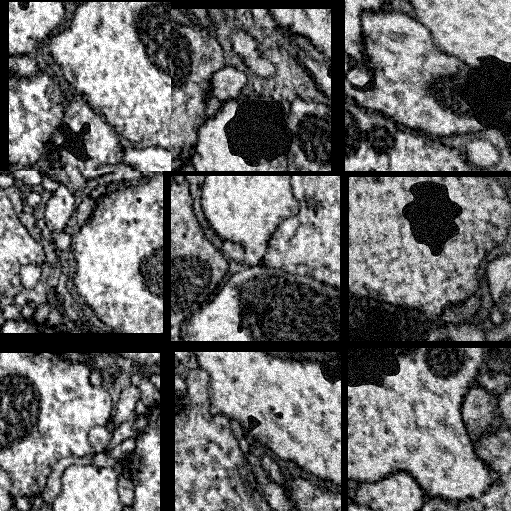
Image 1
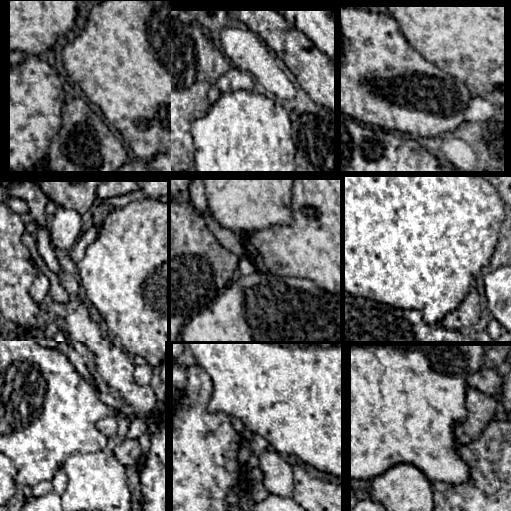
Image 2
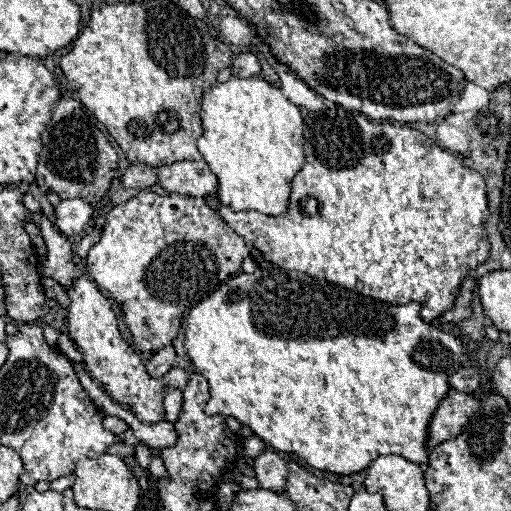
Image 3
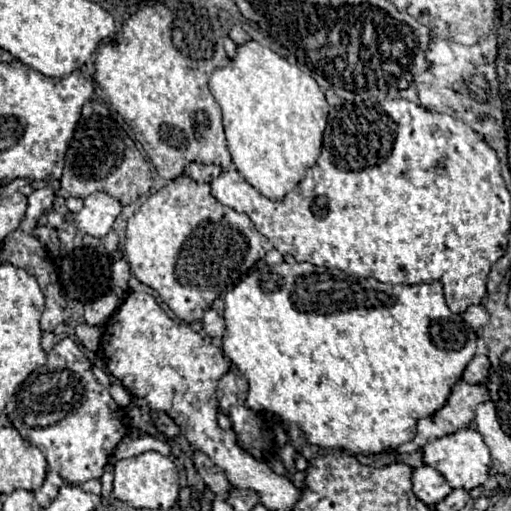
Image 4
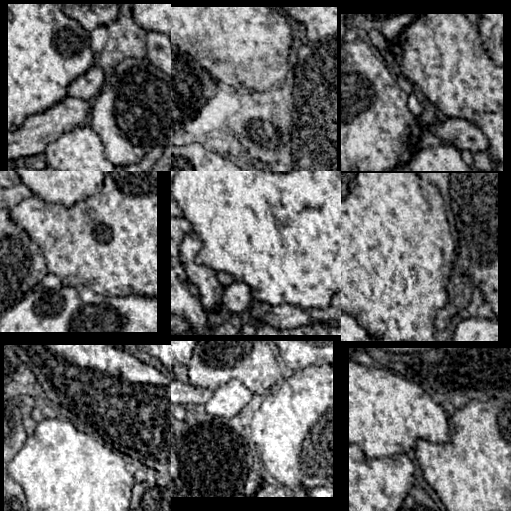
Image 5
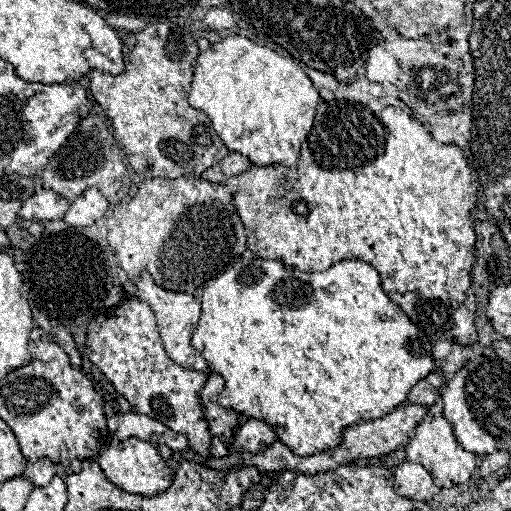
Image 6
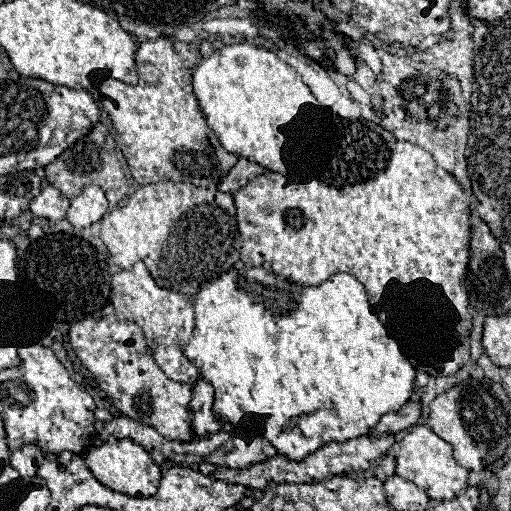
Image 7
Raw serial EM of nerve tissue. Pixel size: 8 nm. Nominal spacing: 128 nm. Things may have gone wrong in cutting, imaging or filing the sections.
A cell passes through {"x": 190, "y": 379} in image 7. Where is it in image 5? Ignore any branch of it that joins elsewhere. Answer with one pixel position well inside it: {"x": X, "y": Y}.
{"x": 493, "y": 20}

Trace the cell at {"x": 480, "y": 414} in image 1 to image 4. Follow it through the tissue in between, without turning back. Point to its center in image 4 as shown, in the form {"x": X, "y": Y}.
{"x": 460, "y": 411}

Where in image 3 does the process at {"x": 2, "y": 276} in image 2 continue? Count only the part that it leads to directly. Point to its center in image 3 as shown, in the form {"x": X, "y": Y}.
{"x": 9, "y": 253}

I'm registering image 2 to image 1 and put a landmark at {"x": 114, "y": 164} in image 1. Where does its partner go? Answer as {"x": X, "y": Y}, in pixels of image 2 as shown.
{"x": 114, "y": 162}

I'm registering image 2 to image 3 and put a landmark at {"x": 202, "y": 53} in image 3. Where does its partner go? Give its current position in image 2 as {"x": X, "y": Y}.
{"x": 195, "y": 64}

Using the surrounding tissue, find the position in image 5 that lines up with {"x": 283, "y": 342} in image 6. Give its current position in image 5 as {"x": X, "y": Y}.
{"x": 265, "y": 201}

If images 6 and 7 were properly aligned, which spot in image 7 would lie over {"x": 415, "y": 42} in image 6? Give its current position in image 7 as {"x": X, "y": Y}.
{"x": 419, "y": 59}

